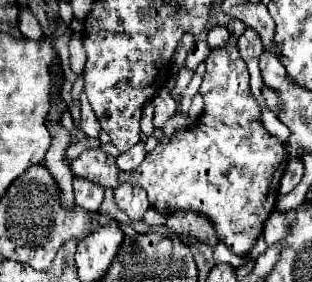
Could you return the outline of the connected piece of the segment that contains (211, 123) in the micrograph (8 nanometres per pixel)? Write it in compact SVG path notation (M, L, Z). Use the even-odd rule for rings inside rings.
M230 37L228 45L220 49L212 49L212 53L208 55L206 75L198 93L204 97L204 111L194 121L194 125L176 131L168 143L158 143L156 149L148 153L146 159L140 163L140 167L136 167L134 171L124 173L116 169L116 161L112 155L104 153L102 149L94 149L94 151L84 151L78 159L72 161L72 175L78 179L100 183L102 187L110 187L110 189L116 189L120 181L140 185L148 193L152 207L158 211L174 213L178 209L184 211L192 209L196 213L202 213L214 223L222 243L226 243L236 255L246 255L254 247L256 239L262 235L264 221L274 211L280 177L290 159L290 153L286 149L286 143L272 137L262 125L260 107L250 93L248 67L238 53L234 37Z

